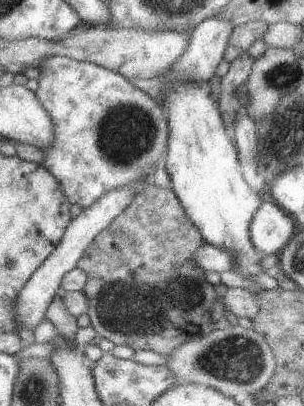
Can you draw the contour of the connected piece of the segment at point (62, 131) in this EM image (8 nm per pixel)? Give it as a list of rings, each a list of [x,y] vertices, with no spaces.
[[[60,55],[43,58],[36,68],[39,73],[33,93],[48,113],[53,130],[52,144],[41,150],[42,166],[56,179],[70,204],[80,205],[82,209],[90,206],[105,192],[135,183],[148,167],[155,167],[163,160],[169,131],[164,110],[129,80],[101,66]]]

